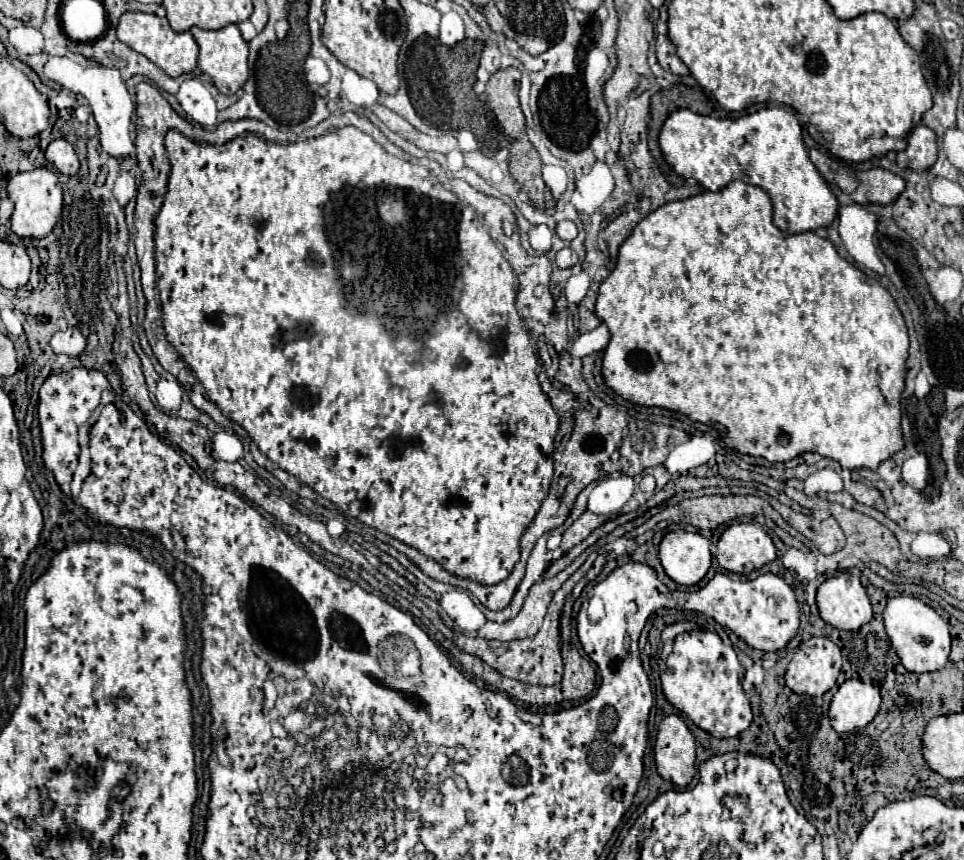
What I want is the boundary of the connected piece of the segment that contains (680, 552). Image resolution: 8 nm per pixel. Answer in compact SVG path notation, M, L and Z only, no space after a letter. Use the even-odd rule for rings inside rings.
M670 531L658 547L666 575L678 585L696 585L710 569L710 541L700 533Z

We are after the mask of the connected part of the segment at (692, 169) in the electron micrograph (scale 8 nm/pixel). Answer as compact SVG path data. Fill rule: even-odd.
M766 107L744 117L715 118L678 109L664 121L660 149L678 175L696 179L708 191L722 191L736 179L762 187L774 203L774 225L784 233L830 227L838 215L840 203L812 165L802 141L802 127L792 111Z

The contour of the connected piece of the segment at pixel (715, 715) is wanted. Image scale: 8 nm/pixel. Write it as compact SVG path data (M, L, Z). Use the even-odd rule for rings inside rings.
M688 621L666 627L660 637L658 667L666 699L712 737L736 737L752 723L750 701L740 683L738 657L716 633Z

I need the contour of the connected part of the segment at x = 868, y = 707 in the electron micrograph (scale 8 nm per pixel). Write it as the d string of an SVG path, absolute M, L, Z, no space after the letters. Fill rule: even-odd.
M860 679L844 681L832 697L828 711L834 731L852 733L866 727L876 717L880 703L882 697L876 685L866 685Z

